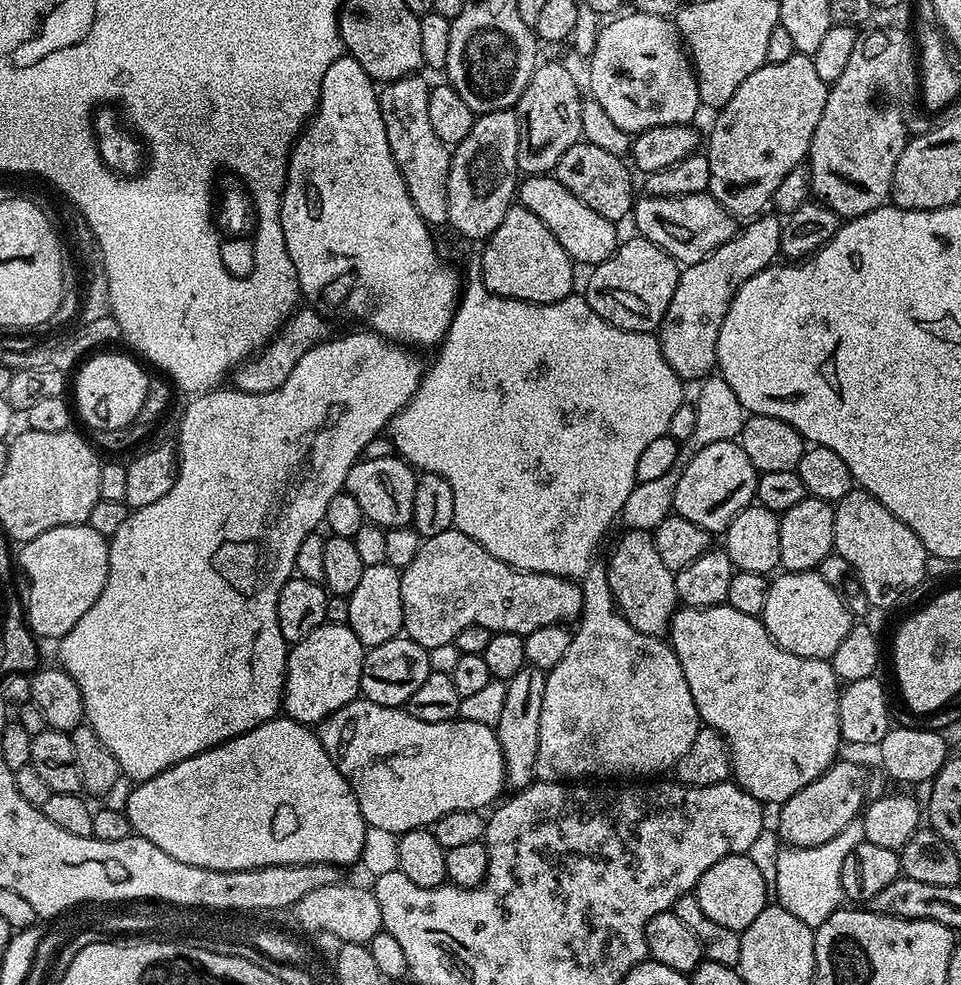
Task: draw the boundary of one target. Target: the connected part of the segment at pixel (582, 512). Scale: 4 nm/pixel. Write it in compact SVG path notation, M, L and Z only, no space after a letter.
M473 274L469 280L467 277L466 283L463 285L460 302L456 305L456 313L450 322L448 333L444 335L443 342L438 345L437 352L440 353L437 354L436 361L432 364L432 369L429 372L427 369L423 373L418 390L410 398L408 405L388 424L386 434L392 439L393 449L403 459L407 460L413 469L419 470L421 473L433 472L442 478L446 478L446 482L450 482L450 490L454 490L454 527L462 534L474 538L474 542L478 542L478 546L490 550L490 554L494 554L494 558L498 558L502 562L506 562L523 572L541 572L542 574L554 574L555 576L563 576L565 578L584 577L588 572L588 565L593 563L594 556L592 556L592 551L595 550L596 543L607 534L608 527L612 523L617 523L622 506L630 496L630 490L638 482L636 467L638 466L639 455L642 454L643 450L646 450L646 446L650 446L650 442L654 442L654 438L662 438L668 435L670 418L674 418L674 413L677 412L678 406L685 403L686 400L686 396L684 396L685 381L681 380L676 371L672 369L670 362L666 362L659 339L653 333L622 330L618 326L598 318L598 314L594 314L594 310L590 310L590 306L585 302L583 295L573 294L553 304L531 304L525 300L515 300L514 298L506 298L505 296L494 294L487 288L479 275Z

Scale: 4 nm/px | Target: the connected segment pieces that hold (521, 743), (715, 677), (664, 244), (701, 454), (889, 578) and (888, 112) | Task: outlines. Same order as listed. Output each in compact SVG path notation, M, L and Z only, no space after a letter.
M525 666L506 681L506 702L502 718L494 725L504 755L504 775L509 789L519 790L536 780L538 726L542 718L542 694L546 694L546 674L541 668Z
M727 602L706 606L705 608L677 607L670 625L670 643L678 662L682 662L682 674L686 674L686 682L690 682L690 692L694 694L694 704L698 706L701 721L707 727L724 736L728 743L728 751L732 753L732 776L742 790L750 793L754 799L765 806L779 806L789 800L802 786L808 786L823 774L831 764L835 764L841 755L842 741L840 723L838 722L838 702L842 691L841 681L836 679L834 670L828 660L811 660L798 654L790 654L782 646L772 641L772 635L766 630L763 619L750 614L742 614L742 610L734 610Z
M708 192L686 194L685 196L641 195L635 201L630 220L636 223L635 231L654 246L666 250L681 265L697 264L730 242L738 231L737 217L731 214Z
M736 440L705 444L695 451L688 465L680 468L674 490L675 515L694 522L694 526L702 526L709 534L723 534L732 519L756 499L756 467Z
M866 491L847 492L835 505L833 542L835 551L856 571L873 609L890 607L899 596L926 580L929 555L918 534Z
M880 28L877 32L872 32L868 37L861 39L854 46L854 54L850 54L850 62L846 62L846 70L842 70L842 78L838 78L836 83L828 89L828 101L826 110L822 112L822 122L818 122L818 130L814 132L812 145L808 151L806 161L806 171L810 177L810 188L816 192L819 199L830 210L834 210L841 218L851 218L853 216L864 216L867 212L872 212L875 208L885 207L889 203L892 194L892 179L898 158L902 154L904 145L910 139L910 132L904 129L904 112L900 109L900 103L915 97L918 92L918 45L911 35L908 36L900 28Z

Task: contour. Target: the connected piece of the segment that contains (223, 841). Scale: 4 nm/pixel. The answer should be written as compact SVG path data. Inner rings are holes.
M277 718L268 720L262 726L250 730L246 734L236 736L228 740L225 744L214 746L202 754L194 754L149 780L141 780L135 785L136 788L128 796L128 801L122 804L124 812L127 813L129 823L135 835L144 836L158 850L170 854L178 862L186 862L190 866L199 868L209 868L210 870L222 870L223 872L233 872L234 870L254 870L255 868L265 868L266 866L282 866L283 864L334 864L345 866L352 864L356 859L365 855L364 835L366 825L362 818L362 810L358 806L358 798L346 782L346 778L334 766L330 754L322 746L319 735L309 725L299 724L297 720L287 718Z

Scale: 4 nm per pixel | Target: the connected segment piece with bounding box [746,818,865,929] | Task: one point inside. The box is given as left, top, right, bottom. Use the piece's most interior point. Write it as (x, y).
(808, 880)

